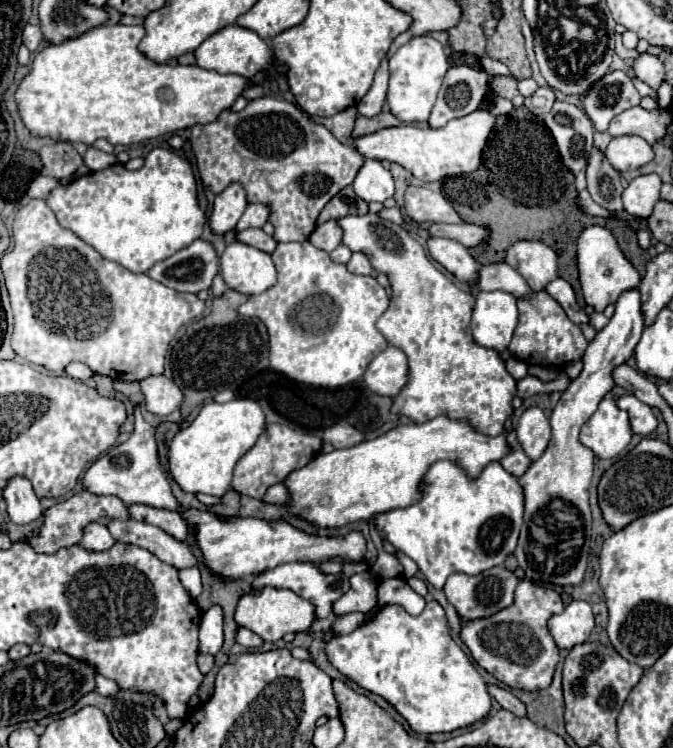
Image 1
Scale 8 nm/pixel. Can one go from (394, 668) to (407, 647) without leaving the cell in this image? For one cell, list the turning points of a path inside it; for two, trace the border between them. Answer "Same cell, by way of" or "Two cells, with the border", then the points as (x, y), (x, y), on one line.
Same cell, by way of (393, 650)

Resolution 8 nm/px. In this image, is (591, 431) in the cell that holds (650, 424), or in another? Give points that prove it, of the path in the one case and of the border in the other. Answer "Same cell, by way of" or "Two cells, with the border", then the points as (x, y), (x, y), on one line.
Two cells, with the border (617, 400), (617, 405), (622, 410), (625, 410), (628, 413), (633, 433)

